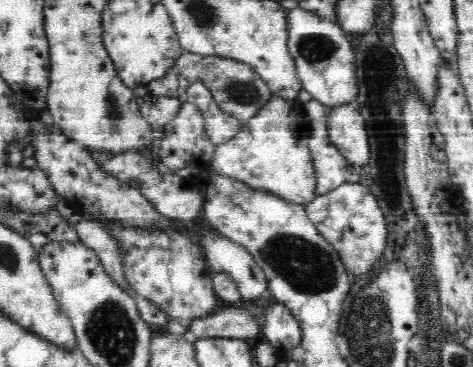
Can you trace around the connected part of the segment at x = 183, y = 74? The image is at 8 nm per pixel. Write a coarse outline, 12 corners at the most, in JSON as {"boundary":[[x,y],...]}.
{"boundary":[[183,52],[147,85],[184,98],[203,82],[240,125],[274,99],[246,63]]}

